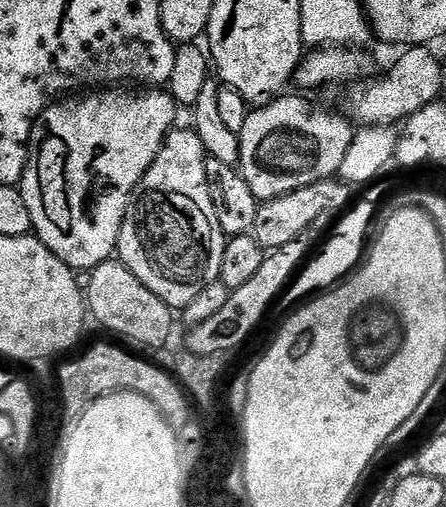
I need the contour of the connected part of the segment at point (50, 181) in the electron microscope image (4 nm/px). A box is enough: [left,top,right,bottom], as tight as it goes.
[19,90,178,270]

